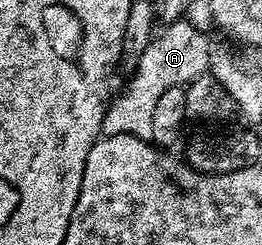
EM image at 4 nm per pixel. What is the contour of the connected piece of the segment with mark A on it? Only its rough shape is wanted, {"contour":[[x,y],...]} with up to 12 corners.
{"contour":[[187,19],[167,24],[105,110],[111,134],[151,138],[166,89],[207,74]]}

